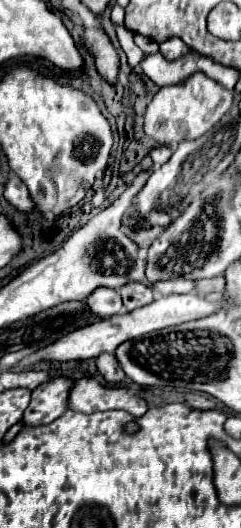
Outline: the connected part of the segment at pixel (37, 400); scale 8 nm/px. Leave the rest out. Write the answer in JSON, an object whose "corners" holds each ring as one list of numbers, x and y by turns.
{"corners":[[49,377,49,381,37,387,31,395,31,403,25,409,25,425,45,425,55,421,69,409,69,389,73,379,69,377]]}

